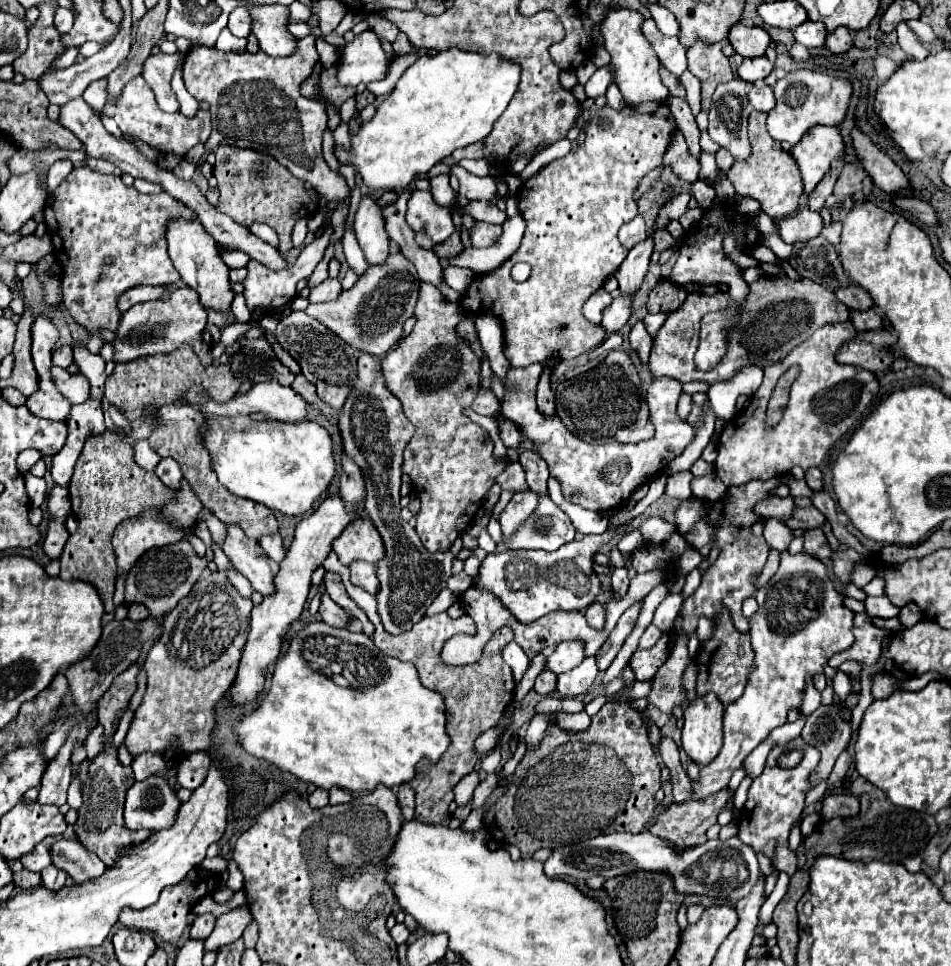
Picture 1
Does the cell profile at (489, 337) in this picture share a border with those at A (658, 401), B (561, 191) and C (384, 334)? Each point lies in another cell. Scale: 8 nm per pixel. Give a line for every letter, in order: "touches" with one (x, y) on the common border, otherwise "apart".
A: touches (506, 373)
B: touches (502, 333)
C: apart

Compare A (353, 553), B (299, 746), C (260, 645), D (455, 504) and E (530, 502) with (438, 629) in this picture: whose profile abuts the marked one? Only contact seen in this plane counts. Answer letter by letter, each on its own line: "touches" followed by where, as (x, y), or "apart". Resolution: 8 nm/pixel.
A: touches (339, 559)
B: touches (425, 687)
C: touches (325, 558)
D: apart
E: apart

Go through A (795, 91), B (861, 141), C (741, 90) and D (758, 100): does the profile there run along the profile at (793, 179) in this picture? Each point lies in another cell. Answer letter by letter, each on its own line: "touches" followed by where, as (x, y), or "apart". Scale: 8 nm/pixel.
A: touches (769, 132)
B: apart
C: touches (747, 137)
D: touches (760, 111)

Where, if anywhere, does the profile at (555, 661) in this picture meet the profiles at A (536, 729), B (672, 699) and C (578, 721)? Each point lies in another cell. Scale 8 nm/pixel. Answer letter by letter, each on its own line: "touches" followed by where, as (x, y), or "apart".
A: apart
B: apart
C: apart

